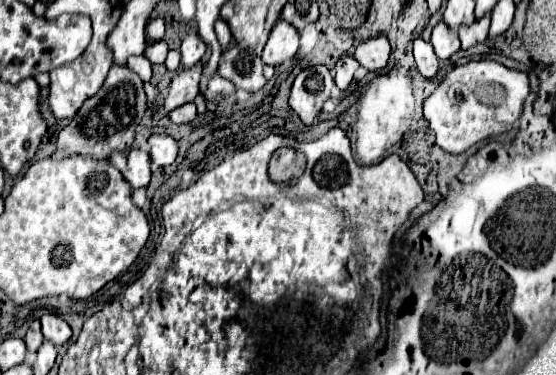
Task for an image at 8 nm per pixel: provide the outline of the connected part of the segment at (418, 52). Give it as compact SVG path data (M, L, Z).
M421 37L415 39L415 61L417 61L417 67L419 67L419 73L427 79L435 77L437 71L439 71L439 57L435 55L433 47L429 41L423 41Z

